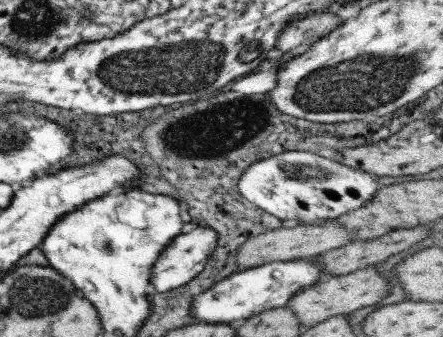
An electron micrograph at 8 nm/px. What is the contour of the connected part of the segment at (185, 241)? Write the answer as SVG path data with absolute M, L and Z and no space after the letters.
M191 226L176 235L166 248L158 253L158 259L154 260L154 267L150 267L150 284L159 293L186 284L188 280L194 280L198 272L202 272L205 260L214 251L216 236L214 230L208 226Z

